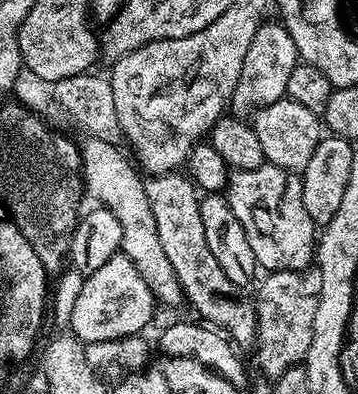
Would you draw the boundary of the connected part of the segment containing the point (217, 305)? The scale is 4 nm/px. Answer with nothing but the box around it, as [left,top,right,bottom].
[145,173,258,348]

